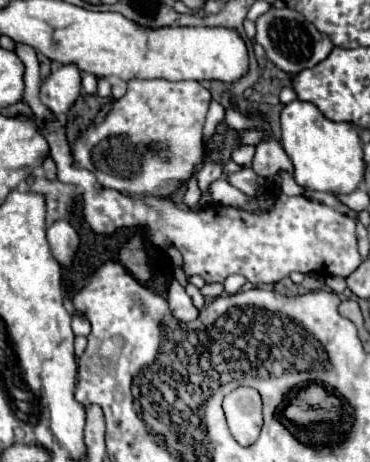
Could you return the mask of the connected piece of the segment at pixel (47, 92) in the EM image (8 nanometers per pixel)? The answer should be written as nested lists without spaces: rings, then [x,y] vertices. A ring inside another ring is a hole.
[[[72,64],[60,66],[52,70],[50,78],[40,86],[40,100],[48,106],[56,116],[66,114],[76,98],[80,96],[80,72]]]

